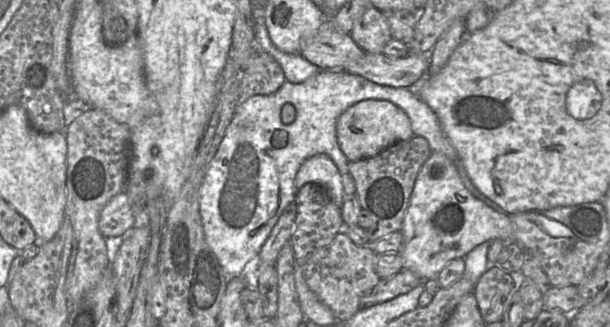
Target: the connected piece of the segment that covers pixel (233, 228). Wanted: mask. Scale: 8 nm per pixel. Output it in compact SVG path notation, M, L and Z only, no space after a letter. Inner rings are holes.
M287 70L283 72L286 81L276 92L269 95L255 95L237 104L232 121L207 168L201 185L199 210L205 240L228 277L243 275L246 264L259 255L283 211L296 198L298 191L295 186L296 175L306 159L317 154L326 154L333 160L342 175L349 172L350 161L338 143L337 120L348 108L364 100L389 101L402 109L411 121L414 136L424 137L432 152L443 153L453 160L464 185L475 197L493 209L503 211L499 205L490 201L473 185L438 116L413 88L380 85L345 70L321 70L304 82L292 83ZM285 104L292 104L296 110L295 120L289 124L283 123L281 119L282 107Z

